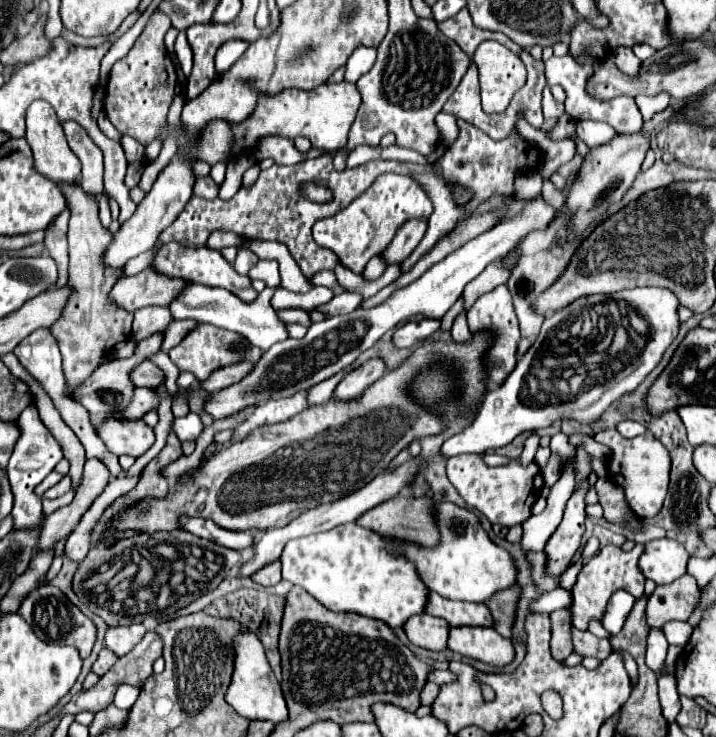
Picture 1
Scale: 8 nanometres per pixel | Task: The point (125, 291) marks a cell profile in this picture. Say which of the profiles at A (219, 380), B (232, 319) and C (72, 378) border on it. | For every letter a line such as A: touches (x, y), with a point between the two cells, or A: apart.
A: apart
B: touches (177, 296)
C: touches (115, 301)

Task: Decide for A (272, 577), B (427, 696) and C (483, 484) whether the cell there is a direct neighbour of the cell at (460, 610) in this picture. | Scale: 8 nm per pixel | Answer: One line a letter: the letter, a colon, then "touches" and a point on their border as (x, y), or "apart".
A: apart
B: apart
C: apart

